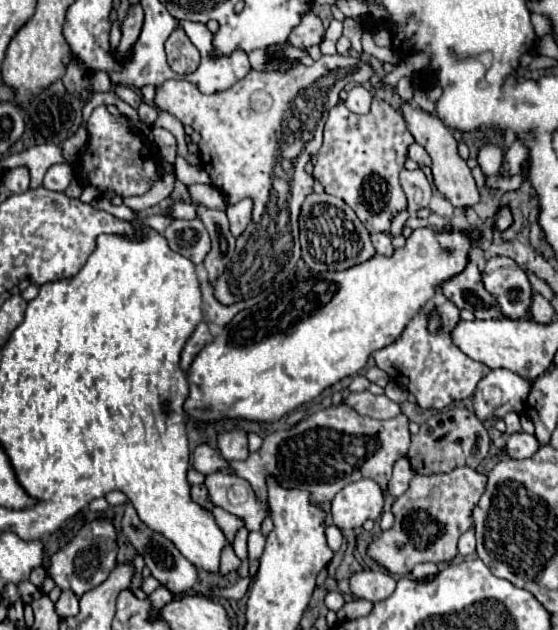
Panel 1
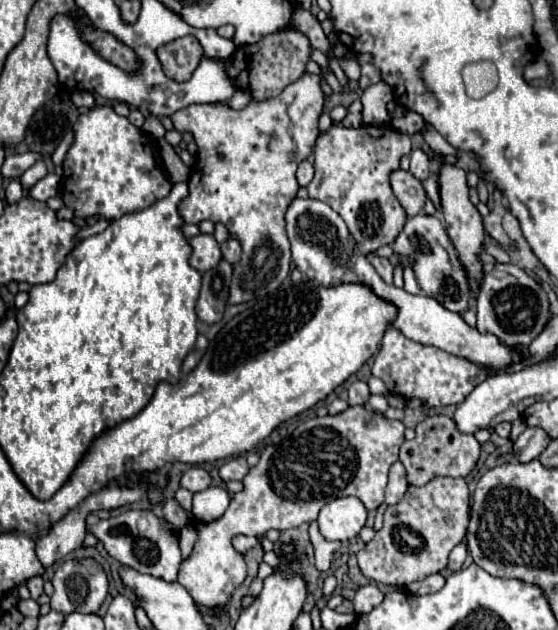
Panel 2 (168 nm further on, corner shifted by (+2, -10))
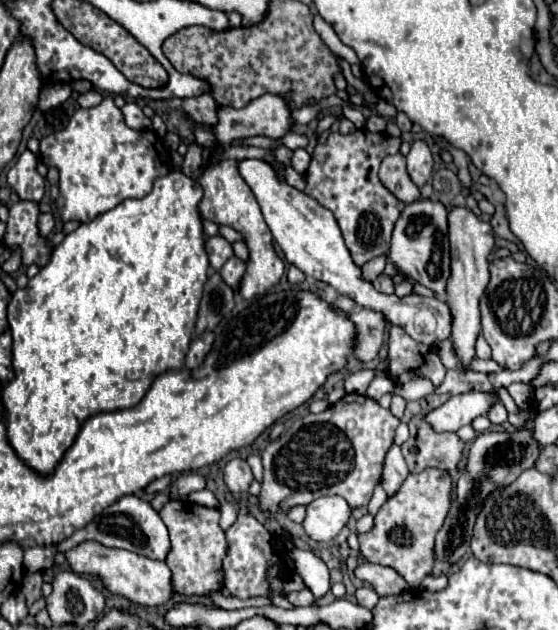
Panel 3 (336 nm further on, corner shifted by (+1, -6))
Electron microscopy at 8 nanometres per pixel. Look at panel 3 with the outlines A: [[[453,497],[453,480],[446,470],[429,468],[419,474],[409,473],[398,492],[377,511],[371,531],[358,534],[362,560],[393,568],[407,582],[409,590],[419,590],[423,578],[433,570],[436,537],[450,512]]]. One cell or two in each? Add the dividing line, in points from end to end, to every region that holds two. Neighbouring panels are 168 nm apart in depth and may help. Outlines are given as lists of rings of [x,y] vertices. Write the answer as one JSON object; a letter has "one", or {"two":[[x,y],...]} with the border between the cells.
{"A":"one"}

